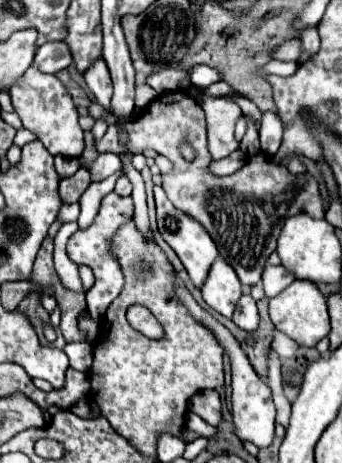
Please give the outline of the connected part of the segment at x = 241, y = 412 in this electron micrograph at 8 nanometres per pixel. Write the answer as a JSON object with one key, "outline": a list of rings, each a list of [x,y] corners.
{"outline":[[[174,277],[174,295],[188,309],[188,313],[216,337],[218,345],[230,357],[230,365],[232,365],[232,417],[234,417],[234,425],[236,425],[236,435],[240,439],[244,439],[244,441],[252,441],[256,447],[268,447],[272,443],[272,439],[274,439],[274,415],[276,415],[270,387],[260,381],[260,377],[256,375],[256,371],[254,371],[248,355],[244,353],[244,349],[236,341],[236,337],[220,321],[216,321],[210,313],[206,313],[194,301],[194,297],[190,295],[190,291],[186,289],[186,285],[178,277]]]}

